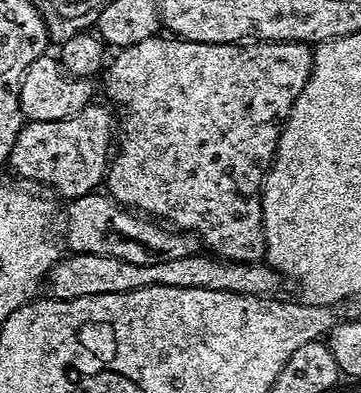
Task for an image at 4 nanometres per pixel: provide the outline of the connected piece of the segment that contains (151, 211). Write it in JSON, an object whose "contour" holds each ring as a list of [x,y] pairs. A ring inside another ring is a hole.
{"contour":[[[157,36],[147,38],[133,46],[125,46],[119,51],[120,54],[116,59],[109,61],[106,66],[106,75],[104,86],[108,89],[108,94],[125,110],[124,114],[124,135],[119,135],[118,146],[120,142],[120,151],[115,151],[114,157],[111,159],[110,165],[106,170],[106,190],[113,198],[122,206],[127,206],[137,212],[143,212],[145,215],[151,216],[157,220],[167,220],[173,227],[179,228],[185,232],[191,232],[197,235],[205,247],[213,255],[219,256],[229,262],[264,262],[268,252],[268,240],[264,229],[264,199],[262,191],[264,188],[264,180],[268,176],[269,170],[272,168],[272,163],[276,160],[276,149],[280,147],[280,132],[285,122],[292,117],[292,109],[298,100],[298,96],[302,92],[302,88],[306,88],[308,78],[312,74],[312,57],[314,50],[307,42],[266,42],[263,40],[249,40],[246,42],[227,42],[226,44],[210,44],[209,42],[185,42],[175,36]]]}

